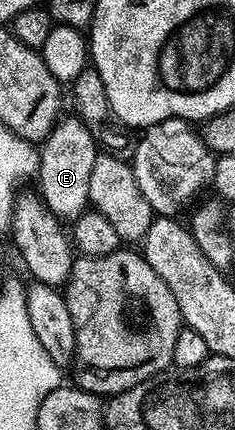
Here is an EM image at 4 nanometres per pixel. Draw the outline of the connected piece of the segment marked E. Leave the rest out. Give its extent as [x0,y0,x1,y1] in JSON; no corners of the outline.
[38,116,98,220]

